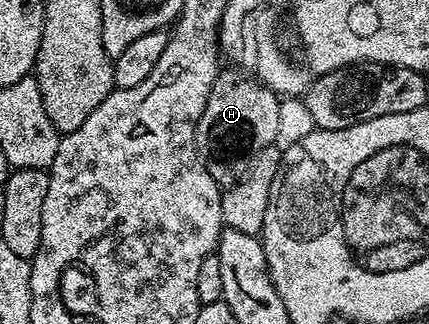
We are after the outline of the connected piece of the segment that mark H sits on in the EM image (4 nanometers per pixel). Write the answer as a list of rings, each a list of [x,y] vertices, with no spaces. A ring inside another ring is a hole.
[[[227,71],[221,72],[210,87],[206,111],[196,124],[196,150],[204,160],[206,171],[221,187],[237,185],[252,170],[253,155],[275,143],[278,134],[281,98],[259,81],[243,81]]]

